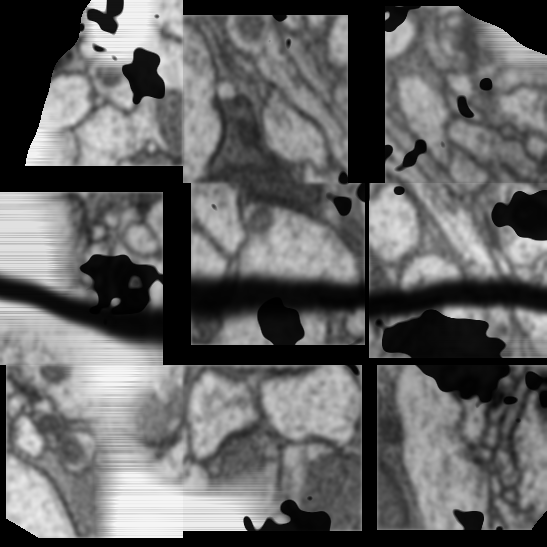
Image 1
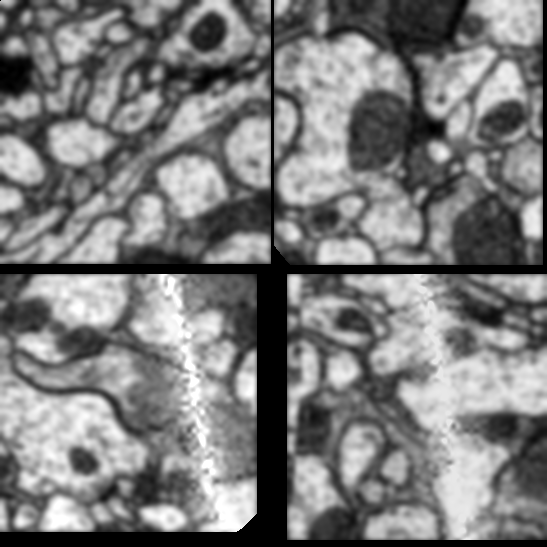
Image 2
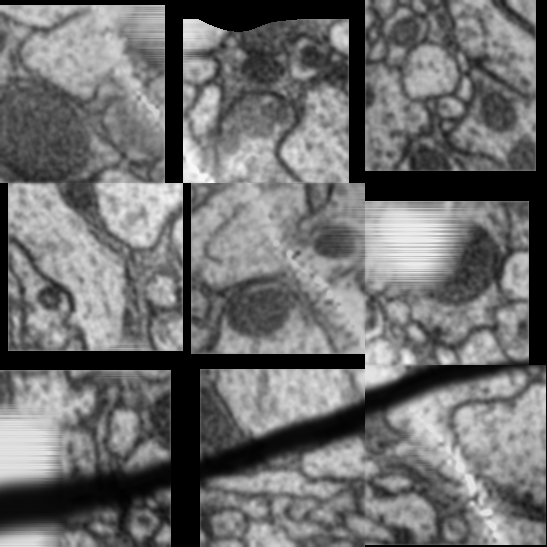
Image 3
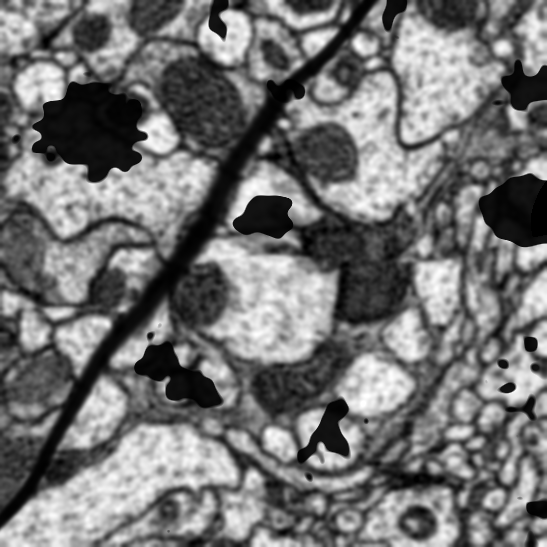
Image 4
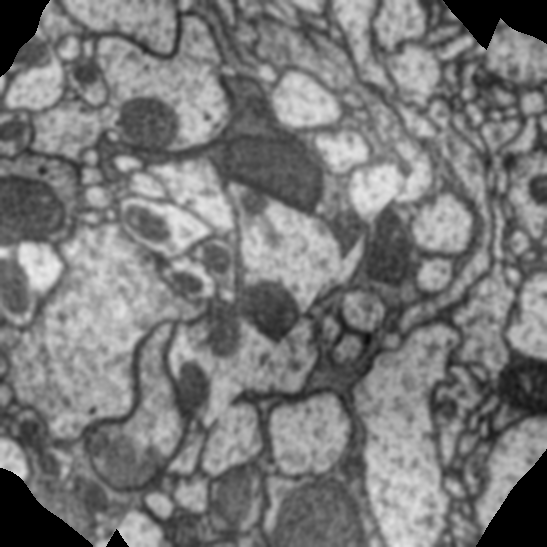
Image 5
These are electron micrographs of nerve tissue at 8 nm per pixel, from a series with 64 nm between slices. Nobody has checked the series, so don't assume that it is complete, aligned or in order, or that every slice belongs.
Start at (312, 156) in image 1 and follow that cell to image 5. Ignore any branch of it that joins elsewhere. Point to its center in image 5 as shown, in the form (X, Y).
(302, 102)

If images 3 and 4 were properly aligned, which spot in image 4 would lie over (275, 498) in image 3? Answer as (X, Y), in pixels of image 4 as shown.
(456, 363)

